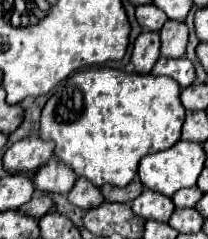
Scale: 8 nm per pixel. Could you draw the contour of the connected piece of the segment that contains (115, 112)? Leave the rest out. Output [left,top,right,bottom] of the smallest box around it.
[40,68,184,186]

